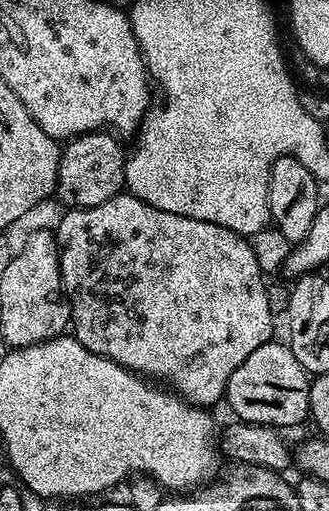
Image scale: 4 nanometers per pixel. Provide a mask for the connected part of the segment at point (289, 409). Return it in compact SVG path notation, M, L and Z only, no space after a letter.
M277 339L265 341L228 379L224 398L230 404L233 416L249 425L298 425L310 417L310 382L311 374L300 365L290 346Z

